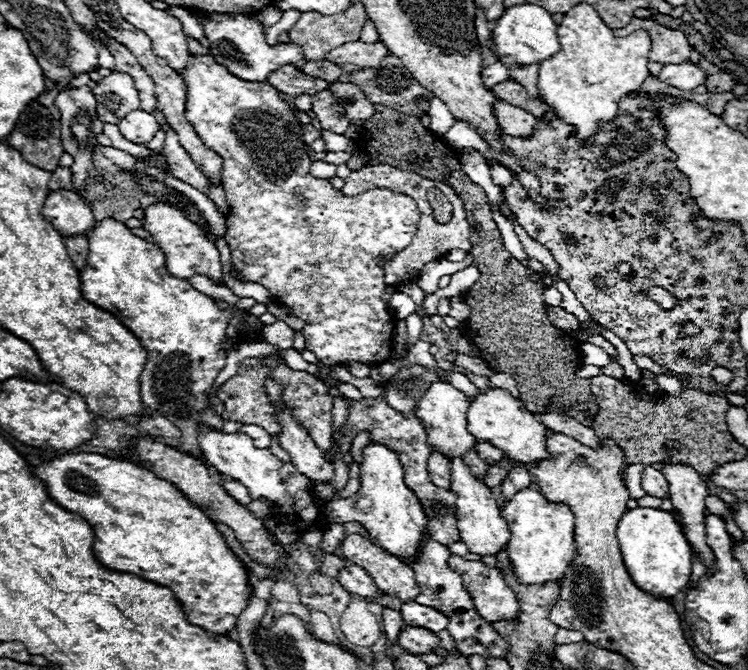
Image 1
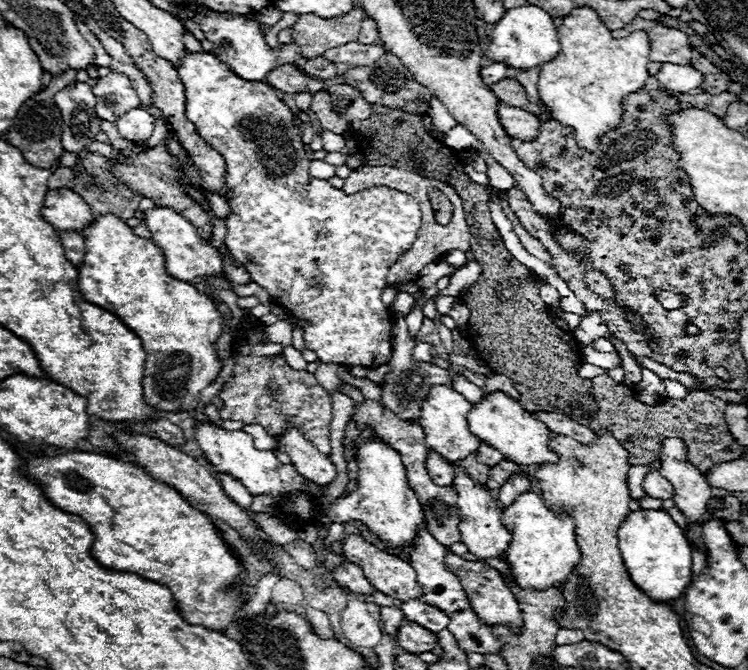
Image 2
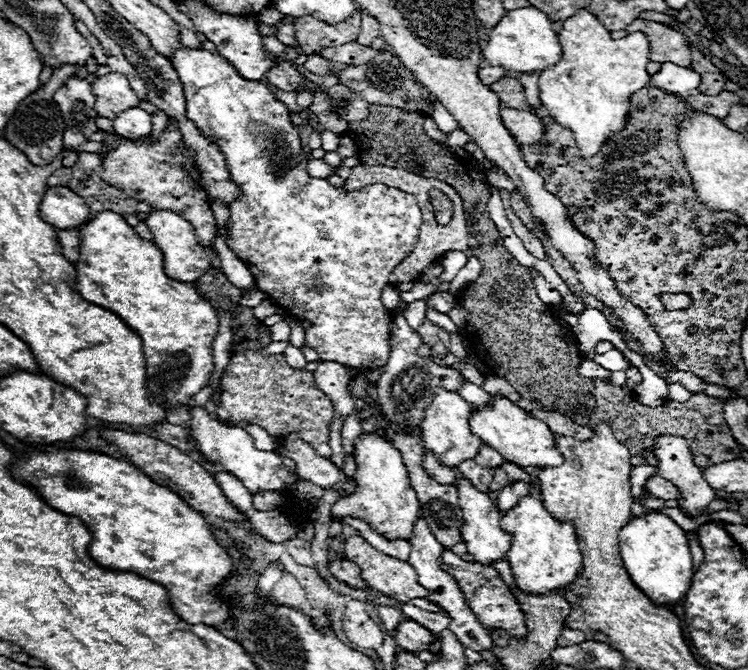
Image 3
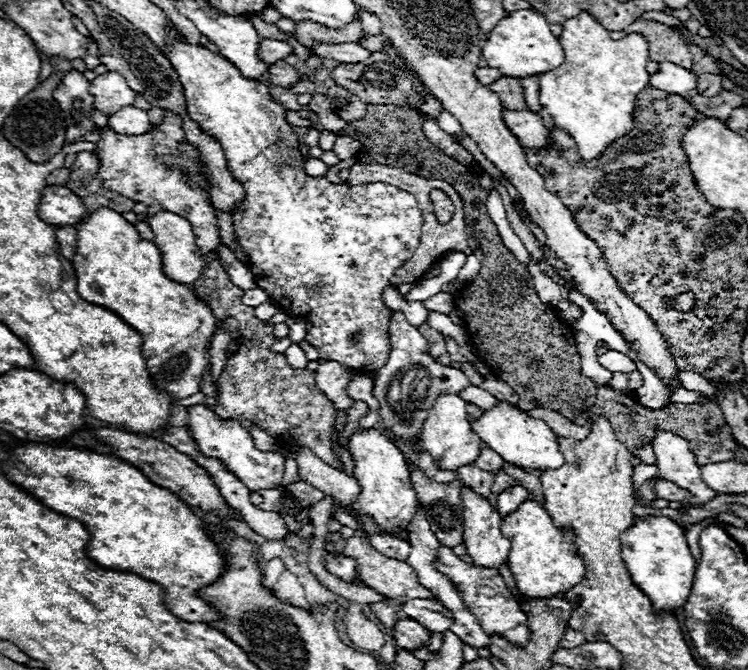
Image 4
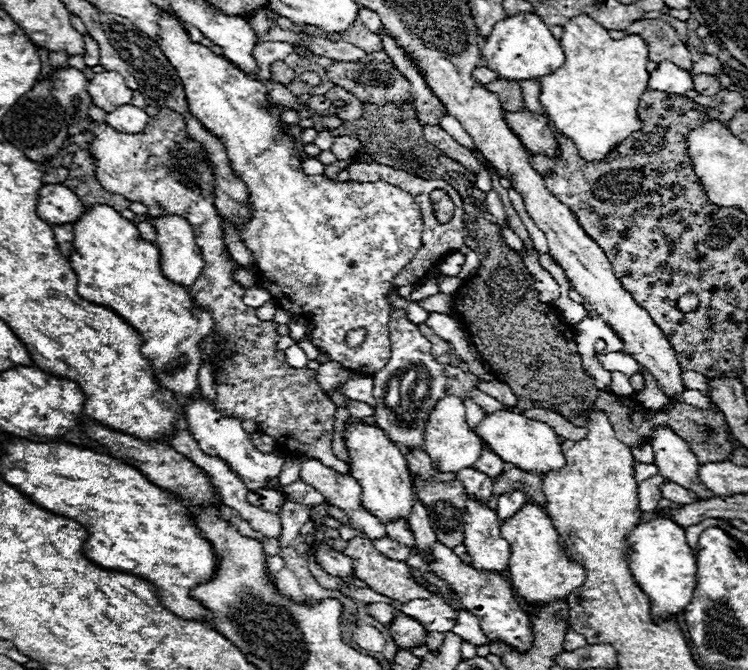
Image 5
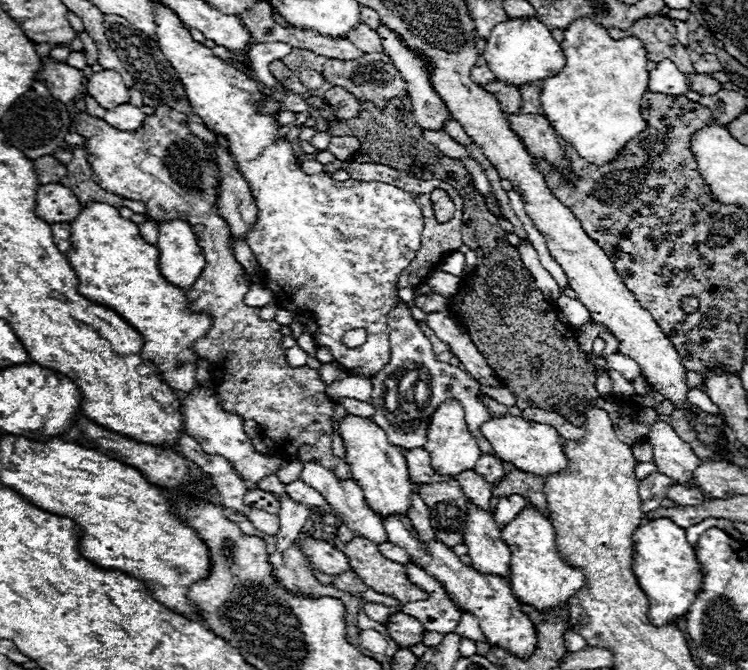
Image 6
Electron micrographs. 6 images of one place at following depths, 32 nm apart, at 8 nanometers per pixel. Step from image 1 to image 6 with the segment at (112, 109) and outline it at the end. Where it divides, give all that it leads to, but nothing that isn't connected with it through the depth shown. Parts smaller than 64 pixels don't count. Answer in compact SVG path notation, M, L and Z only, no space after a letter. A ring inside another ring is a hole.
M112 70L96 72L88 78L90 96L106 110L116 108L118 104L126 104L130 100L130 90L124 84L122 76Z

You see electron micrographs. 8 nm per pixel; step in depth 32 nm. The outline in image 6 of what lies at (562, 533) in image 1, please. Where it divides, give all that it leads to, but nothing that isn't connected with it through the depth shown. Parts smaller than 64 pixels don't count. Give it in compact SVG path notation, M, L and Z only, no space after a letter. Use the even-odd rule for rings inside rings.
M526 506L512 522L508 522L502 528L502 538L506 540L506 544L510 544L510 586L520 602L534 606L536 610L544 610L550 606L566 604L568 598L578 588L582 588L582 570L572 568L564 562L556 546L556 532L550 524L550 518L546 518L534 506Z

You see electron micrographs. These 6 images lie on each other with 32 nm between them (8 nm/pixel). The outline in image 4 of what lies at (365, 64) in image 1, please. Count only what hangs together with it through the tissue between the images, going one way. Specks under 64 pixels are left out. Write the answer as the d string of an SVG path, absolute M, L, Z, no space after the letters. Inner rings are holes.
M346 42L346 44L320 44L316 50L316 56L320 58L328 58L334 62L342 62L342 64L360 64L366 58L372 56L370 50L354 44L354 42Z

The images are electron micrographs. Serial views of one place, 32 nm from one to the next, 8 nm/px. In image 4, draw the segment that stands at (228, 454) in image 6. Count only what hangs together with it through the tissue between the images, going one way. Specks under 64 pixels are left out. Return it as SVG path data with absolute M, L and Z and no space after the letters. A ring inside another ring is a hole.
M190 406L188 414L190 414L188 430L190 430L190 436L198 444L198 450L208 458L220 460L224 464L224 468L228 472L232 472L236 478L240 478L250 492L272 490L272 488L284 486L282 484L282 480L284 480L284 456L278 452L256 450L252 436L248 434L248 430L244 430L240 426L238 420L224 420L224 418L216 416L212 410L208 410L206 406Z

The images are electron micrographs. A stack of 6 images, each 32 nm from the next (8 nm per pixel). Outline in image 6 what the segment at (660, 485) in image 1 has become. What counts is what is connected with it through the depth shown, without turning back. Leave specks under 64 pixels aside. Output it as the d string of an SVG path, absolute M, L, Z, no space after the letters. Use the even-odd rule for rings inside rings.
M674 484L674 486L668 486L666 490L666 498L670 498L672 502L680 504L680 506L690 506L690 504L702 504L706 498L698 492L698 490L692 490L692 488L684 488L680 484Z

